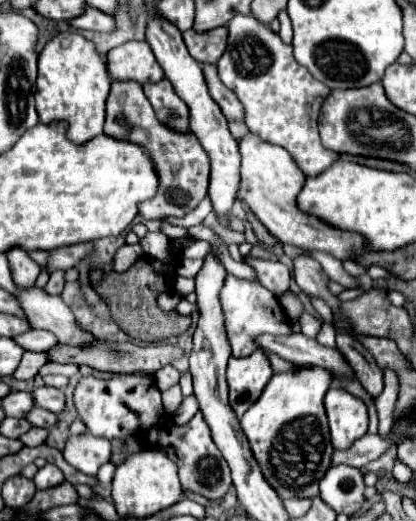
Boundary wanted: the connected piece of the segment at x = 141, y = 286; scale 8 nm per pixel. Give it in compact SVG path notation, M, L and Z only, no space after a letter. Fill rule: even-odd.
M187 238L187 240L171 240L171 260L169 262L161 262L161 260L155 260L151 256L145 256L141 258L131 270L119 274L119 272L101 272L101 270L93 270L91 274L91 280L95 282L95 288L97 292L101 292L105 298L107 298L107 304L109 304L109 310L111 310L111 316L113 320L119 324L119 328L123 332L127 332L131 338L135 340L141 340L141 342L159 342L159 340L167 340L171 336L181 336L189 324L191 324L191 318L189 316L181 316L177 312L163 312L159 310L157 306L157 294L161 292L161 284L171 284L171 278L173 278L173 272L179 264L179 256L175 250L183 250L193 238ZM113 284L123 284L121 288L115 288L115 294L113 294Z

